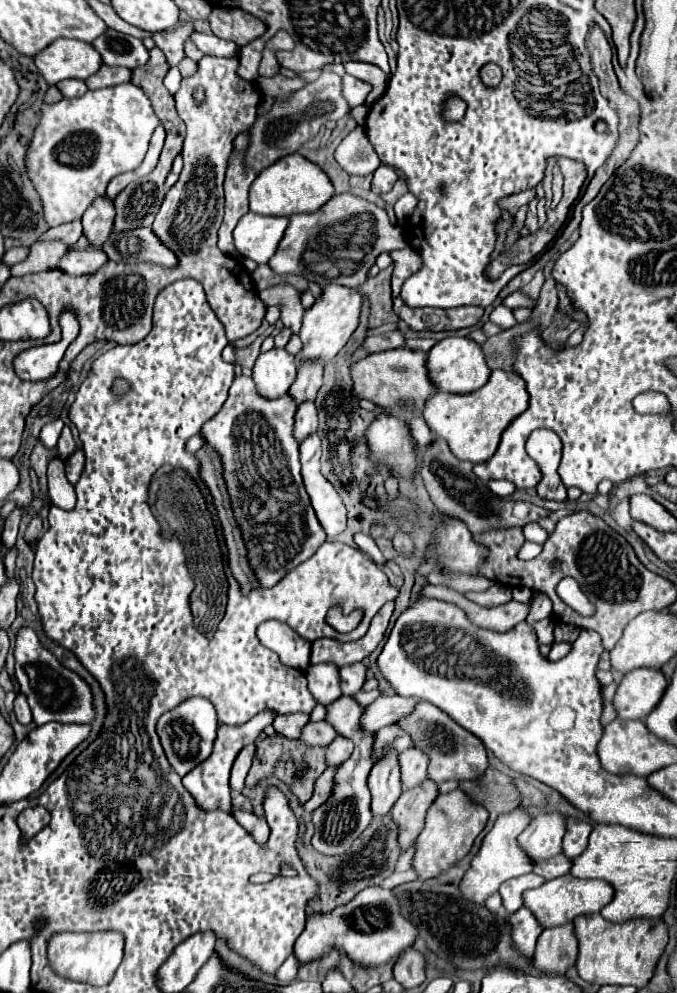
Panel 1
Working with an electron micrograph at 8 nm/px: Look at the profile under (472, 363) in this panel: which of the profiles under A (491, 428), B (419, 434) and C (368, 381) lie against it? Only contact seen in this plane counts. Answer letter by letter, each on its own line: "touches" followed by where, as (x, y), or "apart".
A: touches (467, 392)
B: apart
C: touches (428, 375)

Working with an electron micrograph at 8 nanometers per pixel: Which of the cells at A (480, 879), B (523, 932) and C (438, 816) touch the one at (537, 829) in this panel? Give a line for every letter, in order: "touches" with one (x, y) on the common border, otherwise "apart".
A: touches (522, 848)
B: apart
C: apart

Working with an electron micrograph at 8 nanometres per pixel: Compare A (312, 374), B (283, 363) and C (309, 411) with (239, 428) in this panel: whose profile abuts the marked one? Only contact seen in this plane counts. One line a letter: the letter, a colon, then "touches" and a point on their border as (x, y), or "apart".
A: touches (292, 399)
B: touches (262, 395)
C: touches (293, 427)

